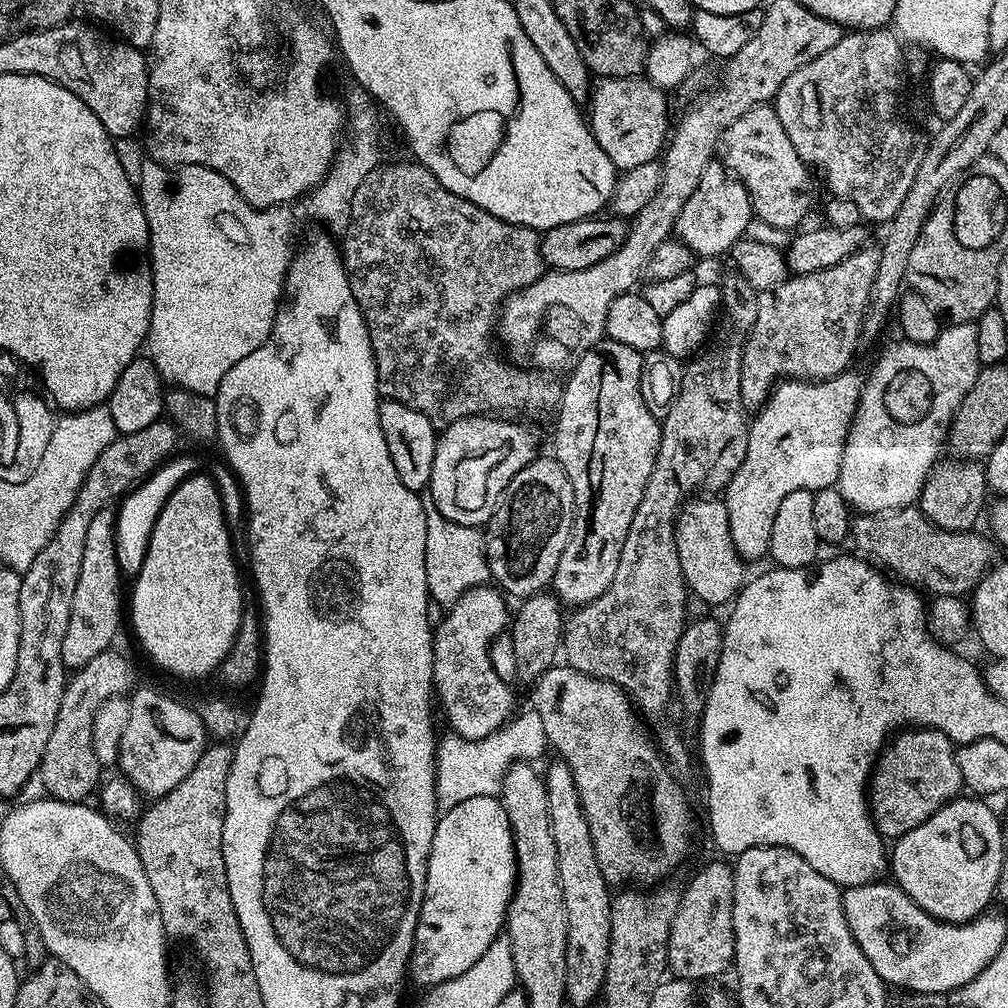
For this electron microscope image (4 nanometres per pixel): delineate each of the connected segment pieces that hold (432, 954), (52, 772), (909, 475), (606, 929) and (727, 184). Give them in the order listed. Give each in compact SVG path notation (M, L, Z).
M495 796L458 802L437 819L424 901L412 943L410 976L423 986L441 984L474 966L501 935L516 883L516 851L506 810Z
M109 650L90 658L86 666L75 669L73 676L76 677L73 680L71 677L64 685L62 706L58 706L58 718L54 722L54 730L50 730L50 742L46 742L38 769L38 779L44 783L45 793L51 799L84 802L101 783L102 765L92 749L92 723L102 701L111 696L124 696L134 688L132 664L116 651Z
M975 323L947 325L932 343L899 341L888 347L877 360L857 404L836 487L849 507L861 515L879 515L887 511L913 507L929 473L939 461L938 454L949 435L956 409L974 384L982 367L978 358L978 332Z
M556 758L543 773L546 794L550 802L550 826L554 830L554 846L558 850L558 878L566 898L568 918L568 994L569 1005L579 1000L592 1000L601 995L608 971L610 950L610 910L612 896L610 886L604 881L598 858L594 852L592 828L580 801L578 786L574 786L574 774L568 761Z
M713 162L706 166L706 170L702 174L702 178L698 182L698 186L694 190L694 194L690 194L690 198L686 202L686 206L682 206L682 214L678 214L675 235L691 252L695 252L697 257L704 256L720 256L731 253L732 247L745 239L748 223L754 220L752 211L752 198L748 195L748 191L744 189L743 184L731 175L723 163Z

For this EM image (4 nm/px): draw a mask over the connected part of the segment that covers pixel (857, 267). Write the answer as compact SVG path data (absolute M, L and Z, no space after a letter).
M861 246L855 254L826 270L805 276L792 276L773 289L760 292L758 319L742 354L742 402L745 409L759 410L777 383L785 378L794 380L828 380L849 371L852 355L861 347L860 331L872 293L872 281L880 269L881 249Z

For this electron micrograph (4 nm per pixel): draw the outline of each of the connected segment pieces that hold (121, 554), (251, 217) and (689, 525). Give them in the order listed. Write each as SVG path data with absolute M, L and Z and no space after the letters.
M177 455L157 467L144 481L133 487L119 503L116 510L115 550L121 573L134 578L140 572L145 561L149 539L157 524L158 514L162 506L169 500L170 494L190 475L195 475L201 468L199 460L194 456Z
M145 159L145 164L140 168L140 180L138 176L138 191L140 201L146 214L148 223L148 250L152 265L152 317L148 327L146 348L150 359L159 370L161 377L177 387L198 395L211 397L216 387L226 378L226 370L234 366L234 362L242 362L246 354L254 354L262 342L272 333L272 327L276 325L276 313L279 312L282 297L286 292L286 281L294 259L294 247L292 248L292 224L288 221L287 211L280 208L251 208L238 194L238 190L222 174L210 170L201 164L186 164L183 166L168 167L157 164L155 160Z
M696 498L685 503L676 517L676 545L689 593L704 604L731 605L746 583L746 562L736 552L723 499Z

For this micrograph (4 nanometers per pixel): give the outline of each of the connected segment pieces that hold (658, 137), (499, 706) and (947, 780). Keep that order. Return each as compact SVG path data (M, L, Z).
M643 75L639 76L601 76L592 85L592 94L590 97L590 105L592 104L592 116L590 112L590 127L594 138L598 142L598 146L602 146L602 150L606 150L606 154L610 158L613 165L618 170L627 170L634 166L642 166L642 162L650 162L657 159L661 155L662 149L665 147L666 141L670 136L670 124L668 128L668 100L666 97L665 89L660 88L658 85L652 83Z
M481 586L469 589L462 593L456 602L447 609L441 624L432 633L432 645L434 646L434 670L432 671L432 686L435 699L444 707L448 715L451 731L464 739L484 739L491 732L499 730L513 715L512 692L509 681L503 680L495 673L491 665L492 640L509 627L510 610L509 601L505 593L496 586Z
M909 727L900 730L891 737L890 742L885 743L870 777L870 787L866 792L866 800L870 805L870 815L877 832L881 837L899 838L910 830L922 826L926 818L930 818L939 808L946 806L952 800L961 795L964 788L962 770L958 770L958 758L956 757L957 745L945 732L936 728Z

